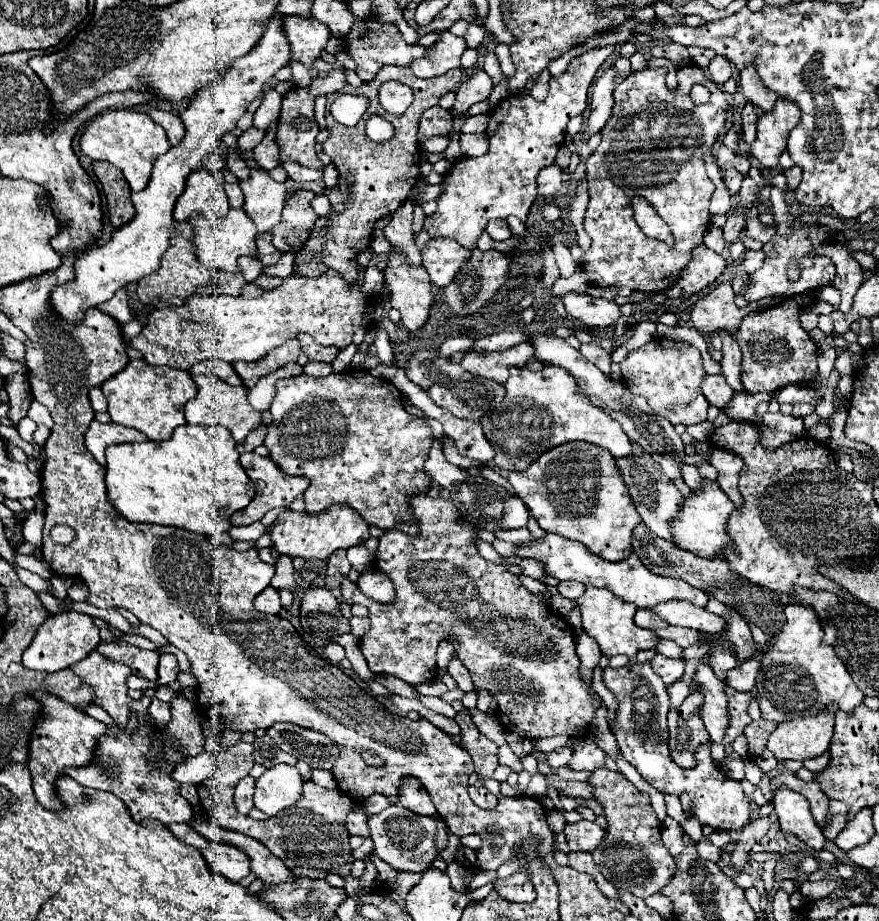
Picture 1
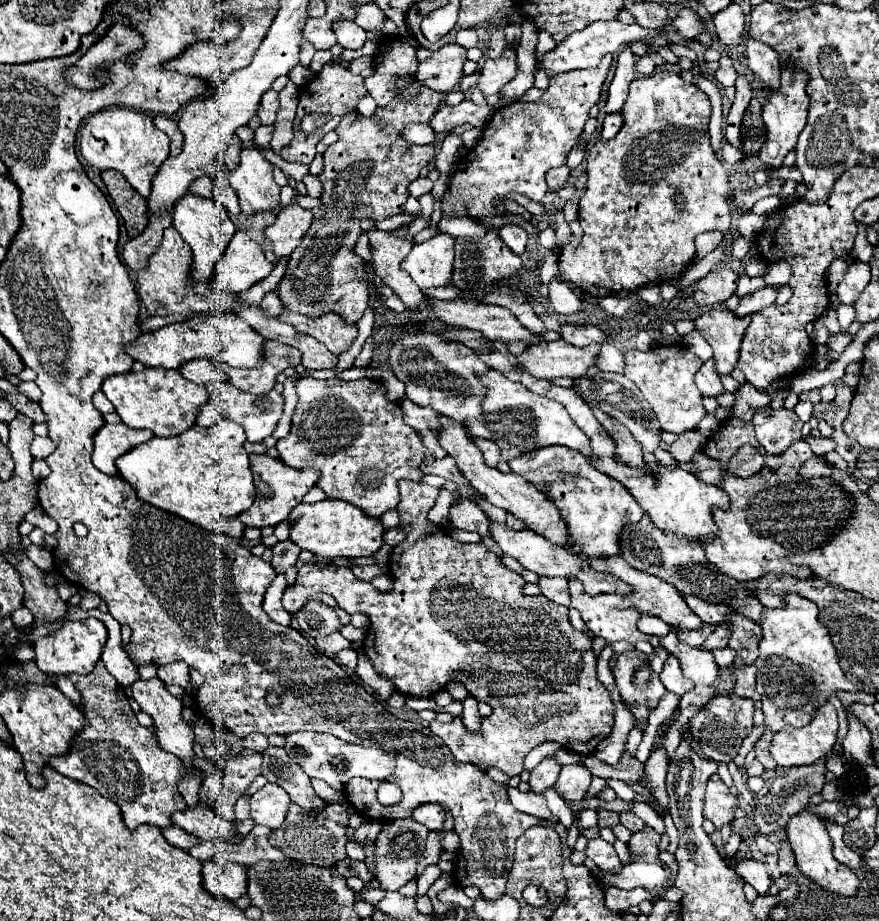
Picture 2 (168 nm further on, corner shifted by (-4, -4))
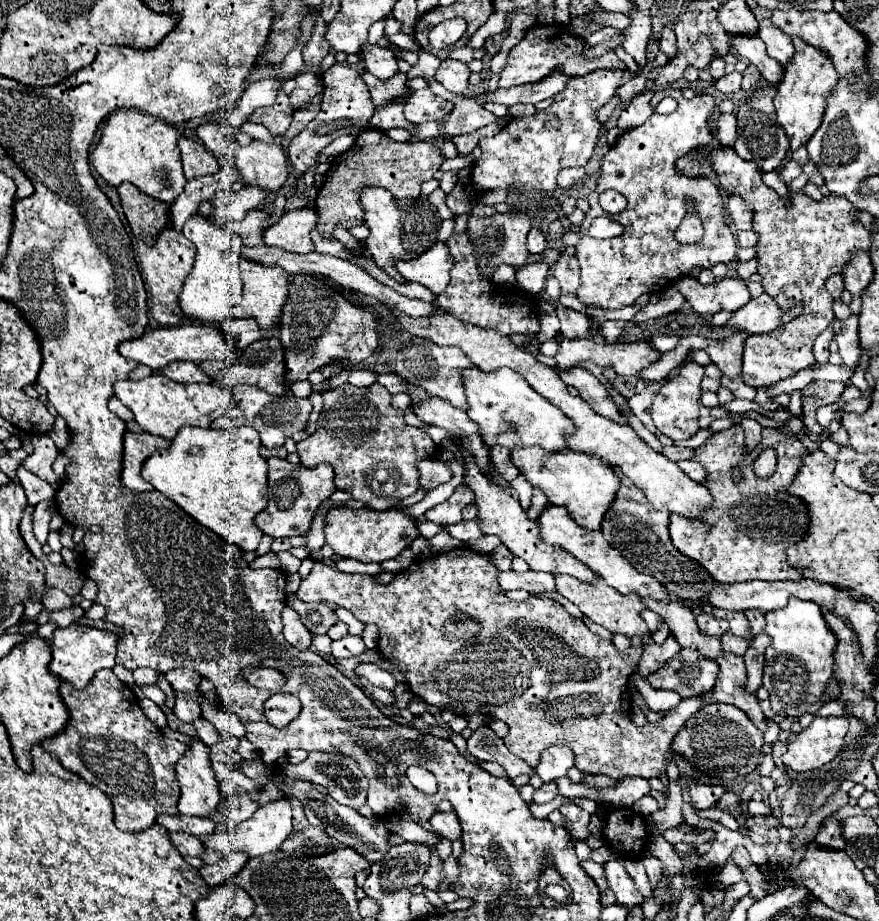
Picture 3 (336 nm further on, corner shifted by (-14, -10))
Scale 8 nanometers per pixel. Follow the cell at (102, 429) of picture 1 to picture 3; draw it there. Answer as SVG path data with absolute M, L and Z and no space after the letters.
M126 433L124 435L124 455L122 455L122 473L120 483L130 491L152 491L152 485L146 483L140 475L144 459L148 459L156 449L168 447L170 441L164 437L148 433Z

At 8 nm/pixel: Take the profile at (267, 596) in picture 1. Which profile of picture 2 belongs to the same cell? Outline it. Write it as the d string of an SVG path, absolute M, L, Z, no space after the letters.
M280 573L276 579L270 583L266 595L264 595L264 611L268 617L280 625L290 625L292 615L282 607L282 593L286 589L286 575Z

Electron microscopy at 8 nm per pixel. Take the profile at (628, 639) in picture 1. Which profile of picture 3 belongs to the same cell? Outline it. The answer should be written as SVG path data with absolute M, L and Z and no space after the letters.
M556 575L556 587L558 587L560 595L564 595L574 605L578 605L578 609L586 617L590 617L594 623L606 627L610 633L622 633L630 639L636 635L642 637L644 633L648 633L644 619L640 619L640 611L644 611L646 607L638 595L622 595L614 587L608 587L602 579L598 579L596 585L584 585L576 577L568 577L568 575Z

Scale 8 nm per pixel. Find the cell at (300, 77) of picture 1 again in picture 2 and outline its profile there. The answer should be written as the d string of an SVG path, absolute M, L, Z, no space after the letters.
M302 39L302 43L300 43L300 63L302 63L302 65L310 65L310 61L312 61L312 57L314 57L314 53L316 53L314 45L312 45L310 41Z

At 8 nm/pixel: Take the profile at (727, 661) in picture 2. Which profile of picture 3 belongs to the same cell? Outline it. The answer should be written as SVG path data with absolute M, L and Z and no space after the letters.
M726 633L720 637L720 643L722 643L722 649L724 653L734 653L734 655L744 655L744 651L748 649L748 643L746 639L740 639L732 633Z

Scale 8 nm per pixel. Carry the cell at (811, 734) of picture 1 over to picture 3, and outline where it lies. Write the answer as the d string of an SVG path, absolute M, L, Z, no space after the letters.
M814 717L790 743L782 761L792 771L812 771L832 761L844 745L848 719L844 717Z

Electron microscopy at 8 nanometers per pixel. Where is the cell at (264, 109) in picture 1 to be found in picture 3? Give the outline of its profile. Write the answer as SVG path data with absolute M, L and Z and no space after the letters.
M278 93L278 99L272 107L262 107L262 109L256 109L250 117L252 123L260 123L264 125L274 137L278 135L284 135L290 121L292 121L292 107L290 107L290 101L288 101L288 95L286 93Z

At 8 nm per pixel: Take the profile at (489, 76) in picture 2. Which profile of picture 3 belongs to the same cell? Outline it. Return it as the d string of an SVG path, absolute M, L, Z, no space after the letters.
M536 25L532 29L526 31L524 39L514 45L508 53L508 59L506 59L506 65L504 65L504 71L500 73L500 81L498 81L498 87L502 89L508 89L508 87L514 87L514 85L522 85L522 83L534 83L534 81L540 81L544 79L544 75L550 75L554 69L560 69L564 71L566 75L586 75L594 69L626 69L626 65L616 57L616 53L606 53L604 57L600 59L594 59L594 61L584 61L582 59L582 49L584 49L584 41L576 39L566 27L562 25Z

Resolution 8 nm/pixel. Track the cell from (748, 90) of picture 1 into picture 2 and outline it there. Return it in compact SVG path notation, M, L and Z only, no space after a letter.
M756 39L746 41L746 55L748 55L750 69L764 81L764 85L770 89L778 89L780 55L770 45Z

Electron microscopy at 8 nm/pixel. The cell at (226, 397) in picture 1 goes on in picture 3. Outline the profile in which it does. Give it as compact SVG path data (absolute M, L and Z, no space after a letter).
M238 385L232 389L232 393L234 393L236 403L238 403L232 417L226 413L226 415L214 419L212 427L250 425L260 433L262 445L266 445L268 449L282 447L286 437L292 437L294 433L304 429L304 425L308 423L308 415L312 411L312 403L308 399L298 399L290 393L288 395L268 395L266 391L260 391L258 387L252 387L252 385Z

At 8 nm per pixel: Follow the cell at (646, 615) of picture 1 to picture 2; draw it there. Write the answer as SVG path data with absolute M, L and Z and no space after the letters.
M642 613L640 619L638 619L638 629L646 635L656 635L656 637L662 637L670 631L670 625L666 625L662 619L650 615L650 613Z

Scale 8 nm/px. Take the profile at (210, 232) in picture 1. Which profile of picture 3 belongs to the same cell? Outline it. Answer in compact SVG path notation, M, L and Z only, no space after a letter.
M240 259L240 275L244 293L240 305L232 309L232 317L254 317L262 329L276 323L288 295L288 273L280 267L264 267L252 259Z

